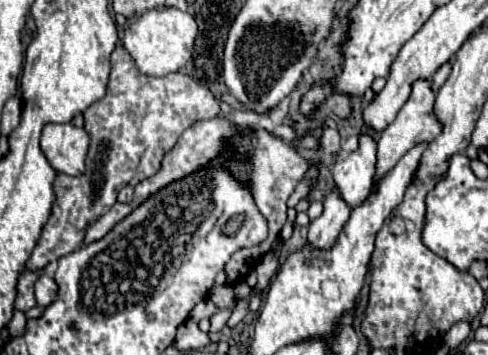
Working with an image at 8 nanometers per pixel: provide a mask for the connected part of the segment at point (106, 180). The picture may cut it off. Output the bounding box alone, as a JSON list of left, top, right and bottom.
[28,43,220,271]

